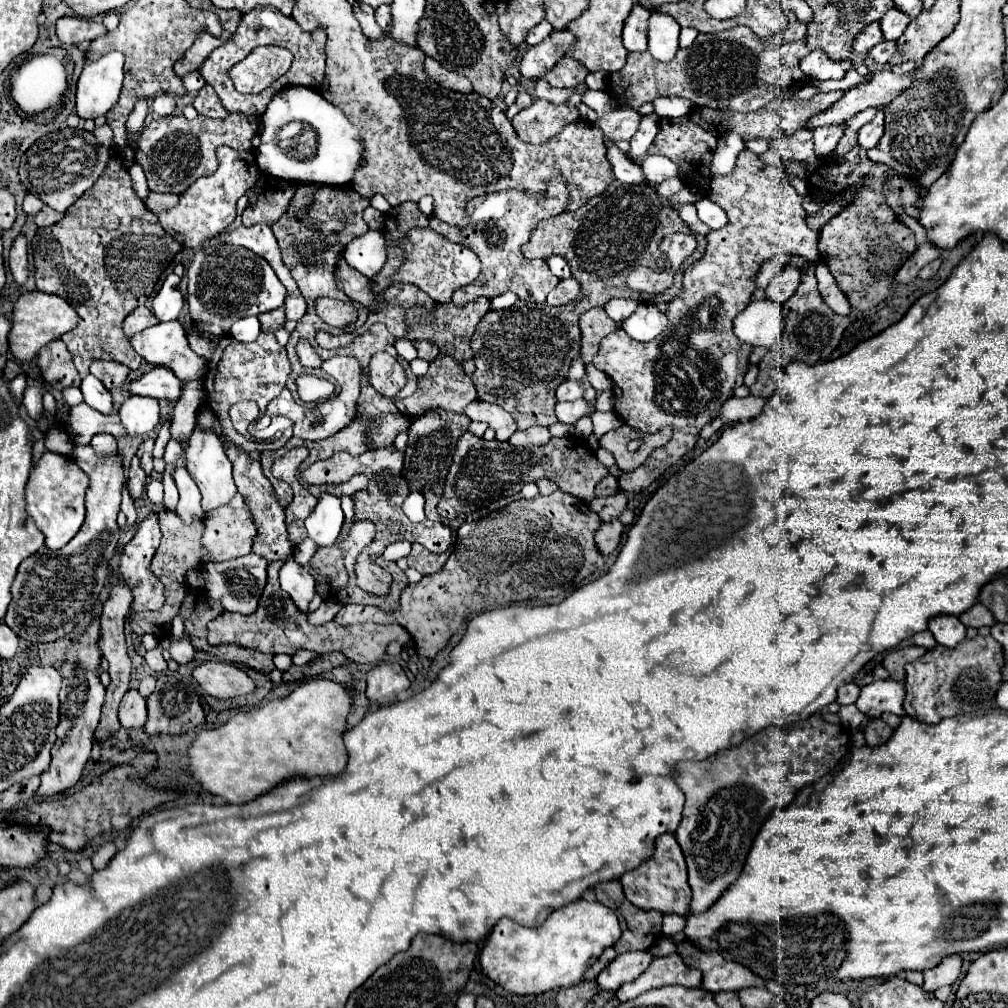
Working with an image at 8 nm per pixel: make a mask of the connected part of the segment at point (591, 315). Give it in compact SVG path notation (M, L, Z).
M602 307L590 309L580 317L580 331L582 331L582 351L580 353L582 353L584 363L590 363L594 359L594 355L600 349L600 341L616 329L618 329L616 321L612 321Z

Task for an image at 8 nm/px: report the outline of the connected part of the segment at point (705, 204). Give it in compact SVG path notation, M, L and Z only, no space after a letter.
M702 197L698 203L696 203L696 209L698 209L698 217L702 223L706 223L710 229L720 229L726 225L728 217L724 213L724 209L720 209L714 201L710 201L708 197Z

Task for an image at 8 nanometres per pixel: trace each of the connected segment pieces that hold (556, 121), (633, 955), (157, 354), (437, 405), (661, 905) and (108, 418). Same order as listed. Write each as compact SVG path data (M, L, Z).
M582 83L572 87L572 95L564 105L554 105L546 99L536 99L530 107L522 109L514 119L512 125L518 137L526 143L538 145L560 133L560 129L576 119L580 119L578 103L582 101L582 93L588 91L588 85Z
M628 951L618 955L598 977L598 985L606 991L618 991L620 985L634 981L650 963L654 955L650 951Z
M170 321L170 323L158 323L154 327L148 327L144 329L142 333L134 335L130 339L132 347L136 349L136 353L140 353L148 363L152 365L160 365L160 367L168 367L176 373L176 377L180 377L182 381L192 381L192 379L204 379L206 375L206 369L208 369L208 363L198 357L190 347L188 347L188 341L186 341L186 331L182 327L180 321Z
M438 355L432 363L430 363L430 369L424 377L418 377L418 389L406 397L406 399L400 399L396 401L398 409L406 415L406 417L418 417L418 415L424 415L426 411L432 411L432 409L446 409L446 411L452 411L452 413L464 413L464 409L476 401L476 387L474 387L474 381L472 377L468 377L464 373L464 369L448 355Z
M664 833L656 839L656 849L650 859L642 861L636 869L624 873L620 877L624 895L630 903L634 903L640 909L656 909L662 913L676 913L686 915L690 909L692 893L688 885L688 871L684 863L684 855L680 851L680 845L676 843L672 833Z
M86 403L70 409L66 429L68 429L68 435L72 437L72 441L76 445L90 445L90 441L96 433L110 433L114 437L126 435L116 413L102 415L100 411L88 407Z

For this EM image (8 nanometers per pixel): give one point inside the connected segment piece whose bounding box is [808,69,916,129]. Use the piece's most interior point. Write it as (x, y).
(883, 87)

